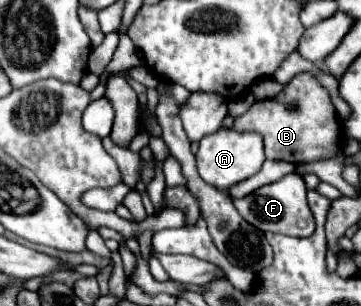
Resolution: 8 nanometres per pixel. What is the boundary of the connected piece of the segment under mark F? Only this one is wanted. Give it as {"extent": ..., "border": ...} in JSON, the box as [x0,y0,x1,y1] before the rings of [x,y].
{"extent":[234,173,314,237],"border":[[[288,173],[276,183],[264,185],[242,199],[234,199],[234,207],[250,225],[262,231],[274,231],[292,237],[310,237],[314,233],[314,217],[306,203],[306,185],[298,173]]]}

